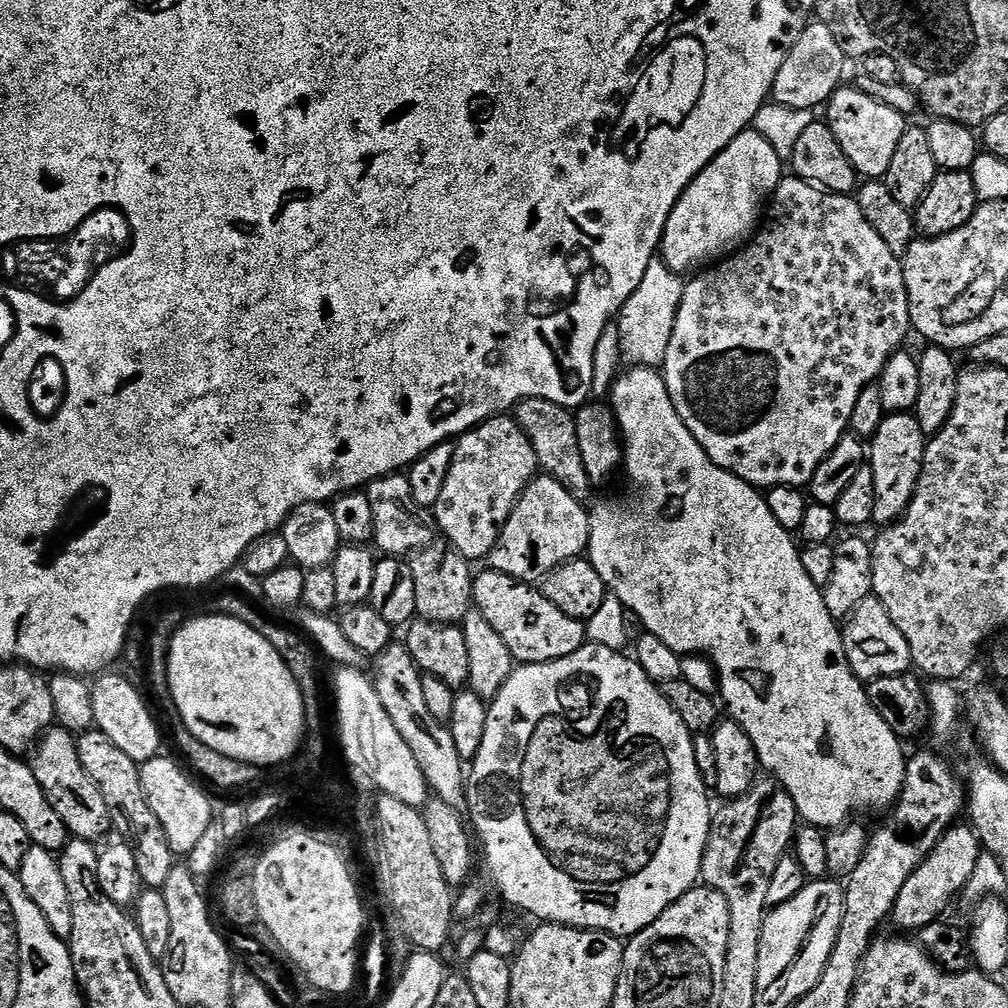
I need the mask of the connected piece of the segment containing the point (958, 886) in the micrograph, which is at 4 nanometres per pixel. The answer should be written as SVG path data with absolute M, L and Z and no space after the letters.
M953 826L945 832L944 836L936 843L936 848L914 870L914 874L902 886L902 894L898 894L896 904L892 908L891 923L905 928L913 934L921 929L939 921L947 910L952 895L963 893L974 873L975 863L982 851L982 845L973 829L965 826Z

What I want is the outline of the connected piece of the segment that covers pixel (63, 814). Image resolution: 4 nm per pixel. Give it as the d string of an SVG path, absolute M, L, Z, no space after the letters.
M50 728L35 751L32 773L38 786L42 786L42 794L46 794L46 802L50 802L50 806L54 806L54 814L66 822L69 833L77 840L100 842L107 832L113 831L112 815L106 806L106 798L102 798L102 790L94 786L94 778L90 778L90 774L86 774L86 766L82 766L76 741L77 737L65 728Z

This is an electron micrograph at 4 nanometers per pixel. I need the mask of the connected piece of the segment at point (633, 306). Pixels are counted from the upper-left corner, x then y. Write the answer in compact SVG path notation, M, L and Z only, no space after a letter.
M654 258L634 294L618 313L620 354L625 365L632 368L659 369L670 346L670 334L680 305L682 280L664 265L663 259Z

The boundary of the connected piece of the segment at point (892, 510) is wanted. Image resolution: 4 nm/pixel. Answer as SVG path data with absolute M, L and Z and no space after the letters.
M912 414L885 415L882 426L870 441L870 467L874 474L872 524L888 526L899 521L912 502L912 495L924 465L926 437Z

